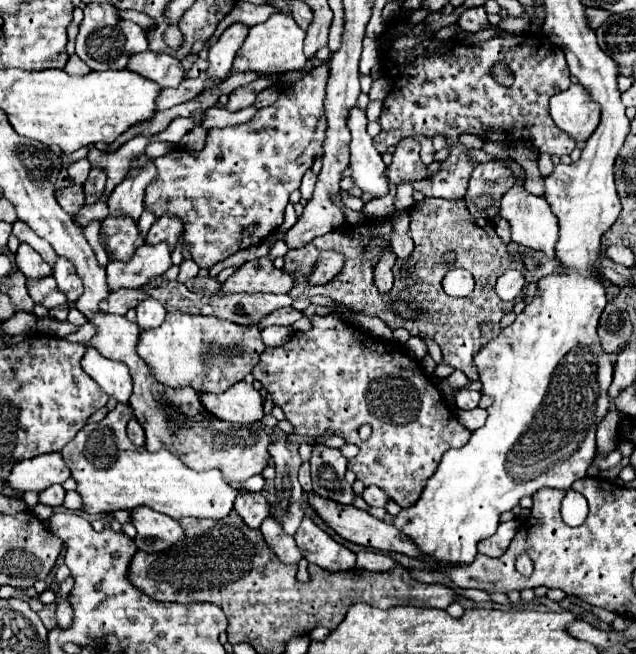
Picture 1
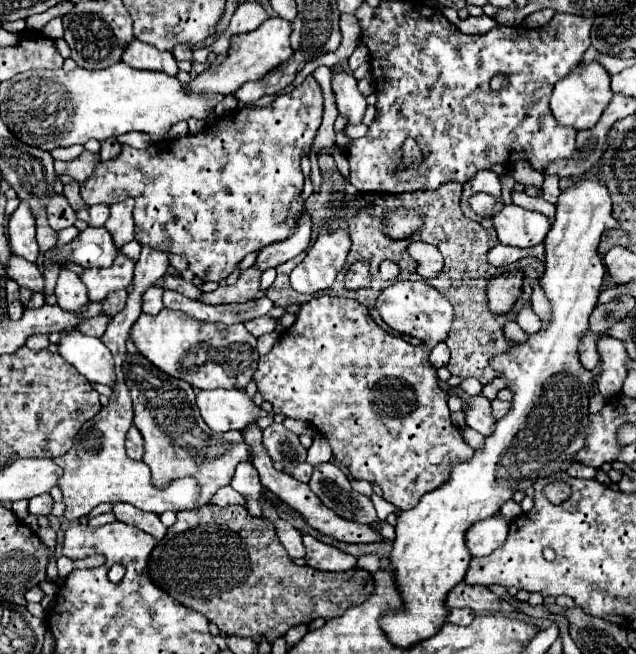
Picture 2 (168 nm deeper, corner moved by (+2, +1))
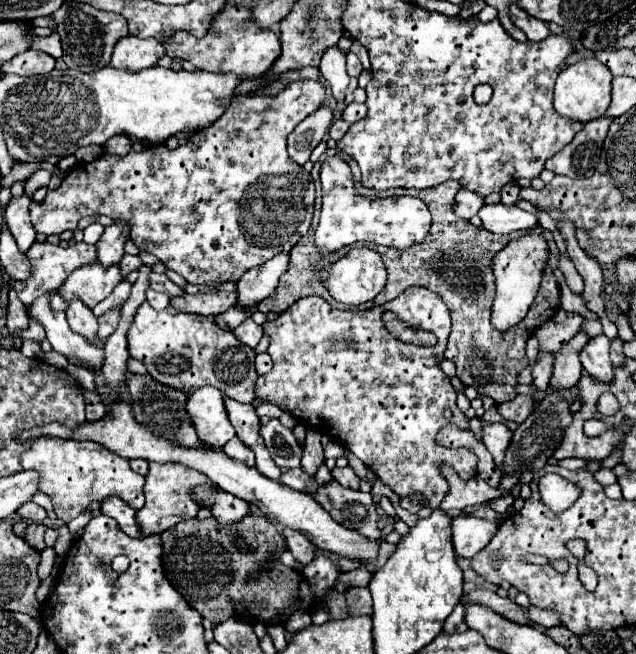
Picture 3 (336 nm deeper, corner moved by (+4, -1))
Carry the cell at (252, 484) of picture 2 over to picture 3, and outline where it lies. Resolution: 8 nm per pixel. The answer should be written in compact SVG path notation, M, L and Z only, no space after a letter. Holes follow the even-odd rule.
M233 437L231 441L227 441L227 443L223 445L223 453L225 453L227 457L235 459L235 461L241 461L241 463L245 463L245 465L249 465L249 467L255 467L255 455L253 455L253 451L247 449L237 437Z

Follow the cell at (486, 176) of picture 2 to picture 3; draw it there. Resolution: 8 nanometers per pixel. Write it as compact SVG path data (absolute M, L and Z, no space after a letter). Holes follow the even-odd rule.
M461 189L455 197L455 213L463 219L475 217L483 205L485 205L485 199L477 197L477 193L473 193L469 189Z

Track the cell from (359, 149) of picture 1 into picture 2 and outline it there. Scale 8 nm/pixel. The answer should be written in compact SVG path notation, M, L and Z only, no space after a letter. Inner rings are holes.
M333 69L333 91L337 97L337 109L341 115L349 117L349 123L361 123L365 113L365 97L357 89L357 81L347 71Z

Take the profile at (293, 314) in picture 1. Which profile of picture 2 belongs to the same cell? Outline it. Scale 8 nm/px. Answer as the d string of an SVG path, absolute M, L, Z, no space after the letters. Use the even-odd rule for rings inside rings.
M257 317L257 319L251 319L251 321L247 321L245 323L245 327L247 327L247 331L253 335L253 337L261 337L261 335L265 335L265 333L271 333L273 329L275 329L275 325L277 325L277 321L275 319L271 319L271 317Z

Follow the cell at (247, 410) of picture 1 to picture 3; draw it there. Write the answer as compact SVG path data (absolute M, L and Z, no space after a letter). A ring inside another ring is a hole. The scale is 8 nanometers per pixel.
M201 387L189 395L187 413L201 441L211 447L223 447L235 437L235 429L225 413L223 393L217 387Z

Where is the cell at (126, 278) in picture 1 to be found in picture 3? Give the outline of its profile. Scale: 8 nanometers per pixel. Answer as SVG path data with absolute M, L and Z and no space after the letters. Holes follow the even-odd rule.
M101 263L85 265L69 275L69 279L61 285L57 291L65 301L77 295L87 307L95 307L99 301L103 301L115 285L123 281L119 265L103 267Z

